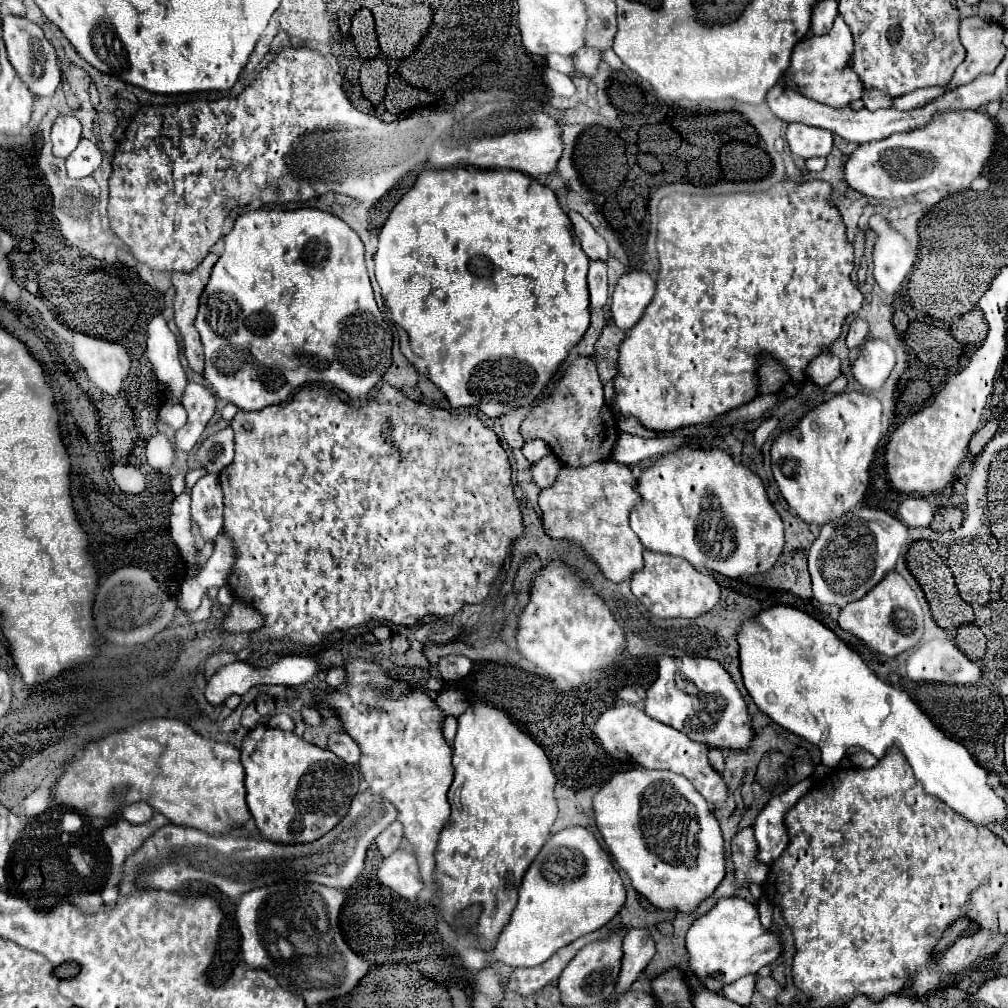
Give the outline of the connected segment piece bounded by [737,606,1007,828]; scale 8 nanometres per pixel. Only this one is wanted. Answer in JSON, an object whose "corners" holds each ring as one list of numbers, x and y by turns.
{"corners":[[773,606,759,612,751,620,743,622,739,630,739,670,743,674,743,684,761,712,765,712,773,722,791,730,793,734,809,740,821,748,821,762,835,768,851,748,861,748,881,758,887,748,897,746,909,760,915,778,923,784,925,792,941,798,955,812,963,814,971,822,987,828,1003,826,1007,820,1005,802,987,784,987,772,971,758,967,748,951,738,947,738,909,698,907,692,885,684,879,680,869,666,847,648,829,628,811,618,809,614,791,606]]}

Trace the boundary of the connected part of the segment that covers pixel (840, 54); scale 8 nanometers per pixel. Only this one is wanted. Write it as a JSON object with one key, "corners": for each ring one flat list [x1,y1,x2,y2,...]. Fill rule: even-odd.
{"corners":[[837,16,833,30,825,36,809,36,801,40,791,54,791,64,785,72,785,82,795,88,799,94,829,104,833,108,847,106,851,100,861,98,863,84,855,70,851,68,851,56,853,56,853,36,849,26,843,22,841,16]]}

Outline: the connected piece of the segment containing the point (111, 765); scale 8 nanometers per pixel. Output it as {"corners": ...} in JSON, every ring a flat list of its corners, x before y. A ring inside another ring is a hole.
{"corners":[[153,718,137,722,123,732,109,734,97,742,87,744,81,758,69,760,67,764,67,772,53,788,57,792,55,804,75,808,87,814,89,818,113,818,117,808,139,800,147,800,169,822,191,826,211,836,229,834,231,830,243,828,251,818,251,812,245,802,243,766,239,760,239,750,225,742,215,742,211,738,199,736,191,726,181,720]]}

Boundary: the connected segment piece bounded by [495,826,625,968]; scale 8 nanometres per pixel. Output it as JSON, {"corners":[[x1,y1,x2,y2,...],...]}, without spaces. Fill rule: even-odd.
{"corners":[[581,826,565,828,547,840,529,866,519,888,517,908,499,936,495,960,513,968,539,966,559,948,609,924,623,904,621,876,593,832]]}

